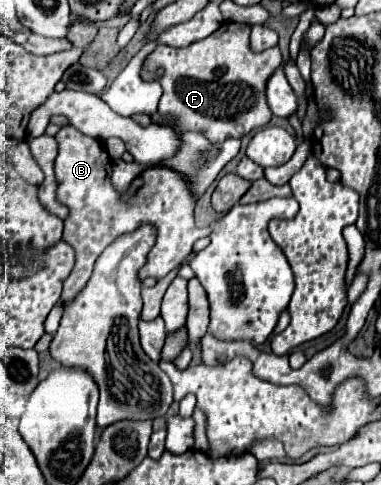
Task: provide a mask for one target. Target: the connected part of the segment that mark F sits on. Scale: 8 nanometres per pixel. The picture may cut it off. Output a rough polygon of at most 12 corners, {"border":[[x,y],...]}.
{"border":[[223,22],[185,48],[157,44],[157,112],[217,144],[271,120],[279,48],[251,52]]}

